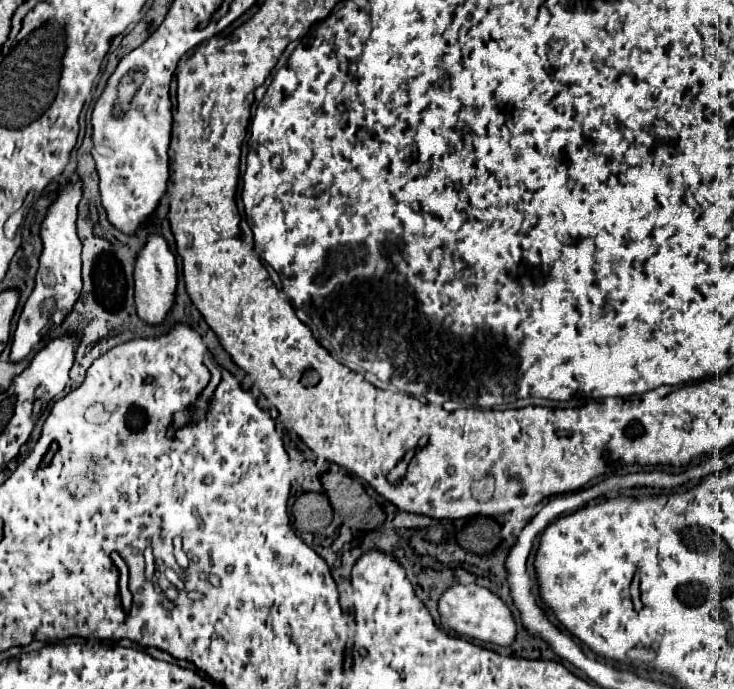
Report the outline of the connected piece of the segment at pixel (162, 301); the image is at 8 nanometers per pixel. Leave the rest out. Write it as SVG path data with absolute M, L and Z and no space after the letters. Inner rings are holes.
M150 235L144 247L136 255L134 263L134 299L136 299L136 311L138 317L146 323L162 323L170 307L174 305L174 291L178 283L176 275L176 259L168 249L168 243L162 235Z

